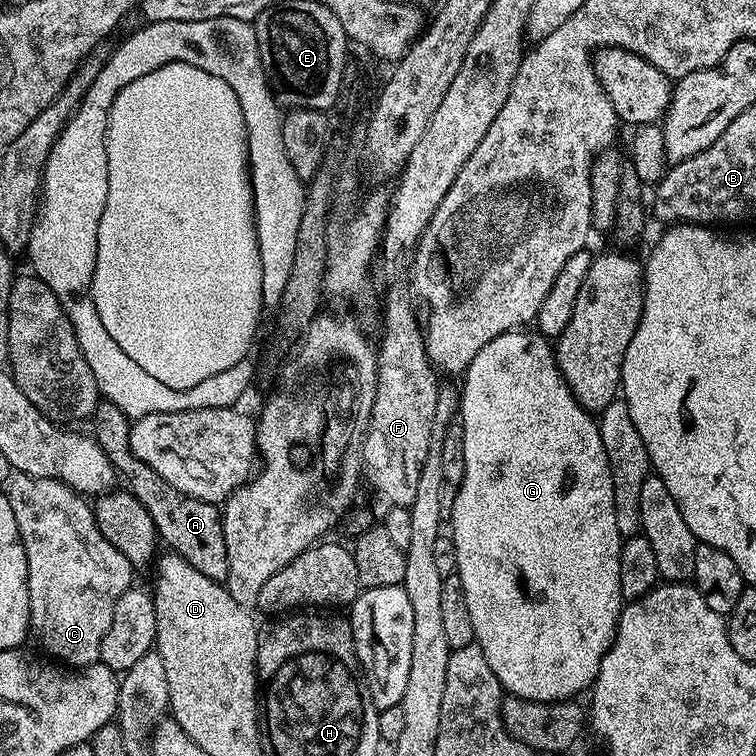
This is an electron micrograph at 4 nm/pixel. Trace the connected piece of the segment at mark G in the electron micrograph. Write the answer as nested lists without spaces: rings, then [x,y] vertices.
[[[536,330],[503,332],[498,334],[498,338],[486,342],[486,346],[482,346],[468,363],[467,370],[462,373],[462,380],[464,388],[459,389],[458,423],[464,432],[464,477],[455,489],[456,497],[450,500],[450,535],[458,550],[456,575],[466,594],[466,610],[470,610],[470,622],[474,622],[475,643],[486,654],[486,662],[490,662],[490,670],[494,670],[505,693],[547,704],[571,700],[579,697],[579,692],[587,693],[596,681],[602,658],[616,637],[622,607],[618,574],[622,537],[614,522],[614,482],[610,474],[610,462],[606,458],[606,446],[602,446],[600,425],[597,417],[573,398],[570,386],[556,365],[553,341],[547,336],[541,336]]]

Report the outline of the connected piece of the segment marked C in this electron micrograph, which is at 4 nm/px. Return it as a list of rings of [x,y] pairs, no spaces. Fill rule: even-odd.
[[[14,474],[8,479],[6,491],[8,493],[8,501],[10,502],[10,510],[14,510],[14,522],[18,522],[20,541],[26,550],[28,593],[30,594],[30,622],[28,623],[28,627],[31,635],[34,637],[34,640],[36,636],[37,642],[49,652],[47,655],[55,658],[61,665],[78,669],[86,668],[89,664],[97,663],[100,658],[102,638],[106,634],[106,630],[110,630],[110,618],[114,618],[114,602],[118,602],[118,598],[126,589],[133,587],[134,580],[132,580],[132,572],[134,572],[134,566],[106,539],[102,534],[102,530],[98,530],[98,526],[96,525],[96,513],[93,505],[89,503],[85,497],[81,496],[79,492],[73,490],[68,484],[63,484],[61,480]]]

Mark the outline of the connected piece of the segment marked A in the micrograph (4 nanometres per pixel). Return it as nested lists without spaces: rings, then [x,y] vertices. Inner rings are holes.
[[[100,402],[94,413],[95,420],[94,439],[96,443],[102,446],[106,458],[110,458],[112,467],[116,469],[119,479],[128,483],[125,484],[127,491],[131,492],[134,498],[138,498],[138,502],[142,502],[142,506],[146,506],[146,514],[150,514],[157,537],[163,543],[165,540],[169,544],[167,547],[173,553],[180,555],[190,566],[194,566],[198,573],[219,582],[227,581],[228,559],[226,558],[226,538],[220,521],[221,509],[217,505],[194,498],[190,494],[182,494],[182,490],[174,490],[174,486],[170,486],[170,482],[166,482],[166,478],[162,478],[162,474],[158,474],[158,470],[150,470],[150,466],[146,466],[146,462],[137,458],[130,450],[130,430],[132,429],[130,418],[126,414],[122,414],[122,410],[118,410],[118,406]]]

